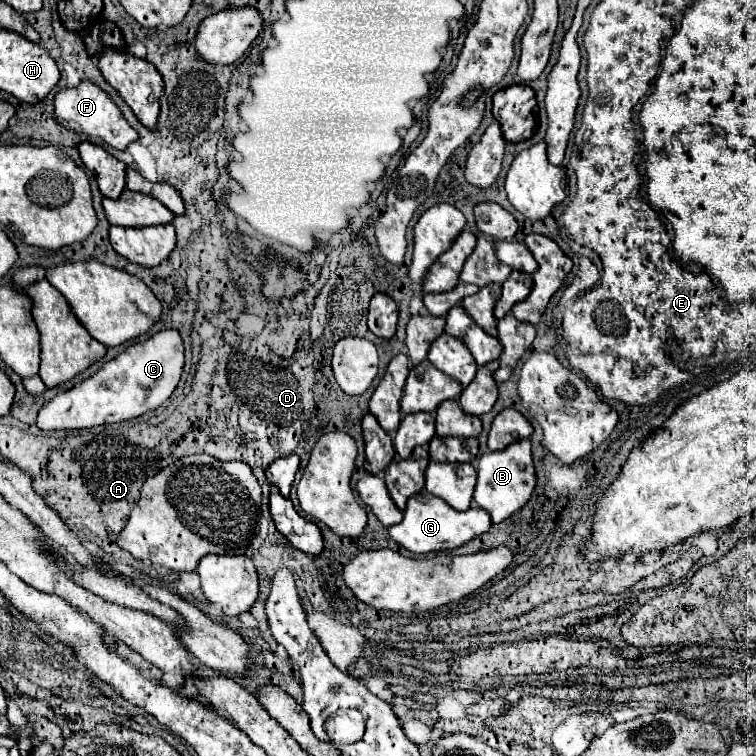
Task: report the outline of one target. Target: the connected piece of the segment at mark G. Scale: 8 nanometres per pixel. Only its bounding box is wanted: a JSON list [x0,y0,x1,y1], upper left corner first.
[388,490,492,554]

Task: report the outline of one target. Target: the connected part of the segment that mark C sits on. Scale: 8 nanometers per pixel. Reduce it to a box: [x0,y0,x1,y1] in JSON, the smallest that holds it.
[38,330,184,430]

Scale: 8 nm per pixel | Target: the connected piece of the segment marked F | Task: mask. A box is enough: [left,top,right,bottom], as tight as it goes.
[54,80,138,150]

